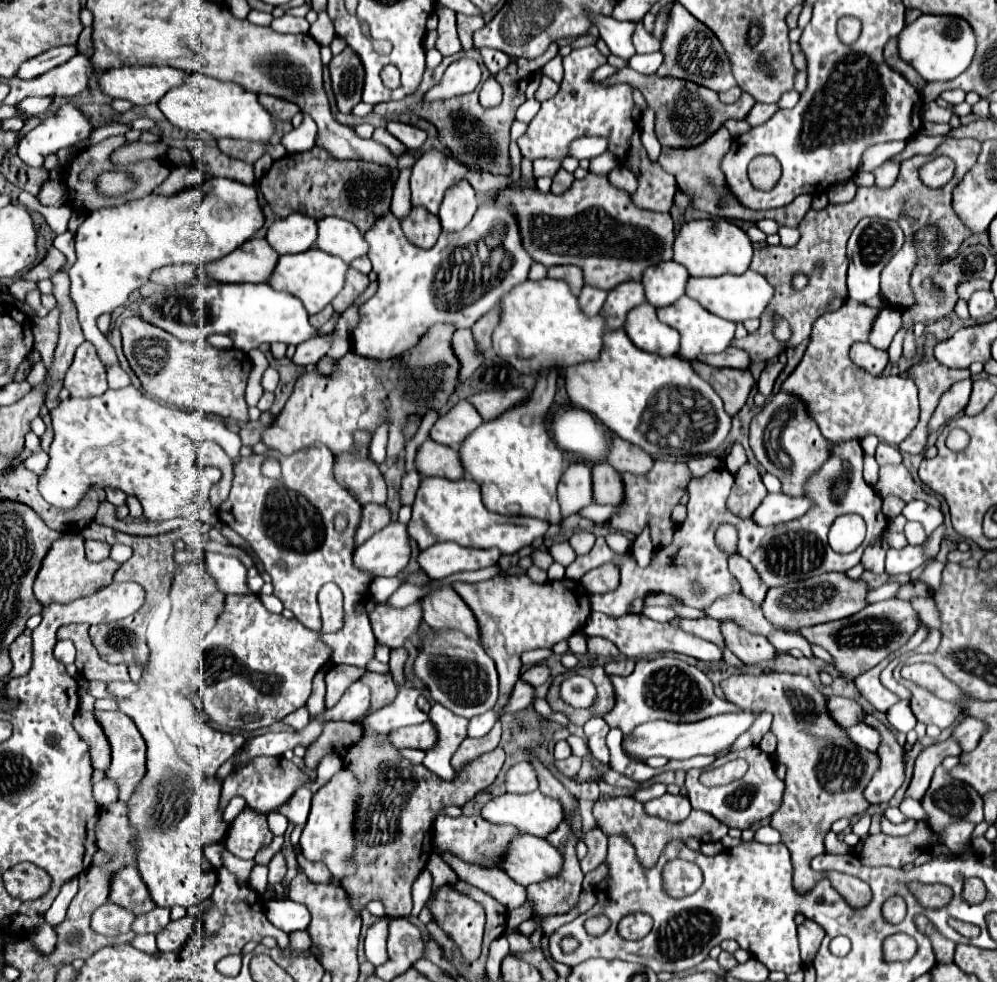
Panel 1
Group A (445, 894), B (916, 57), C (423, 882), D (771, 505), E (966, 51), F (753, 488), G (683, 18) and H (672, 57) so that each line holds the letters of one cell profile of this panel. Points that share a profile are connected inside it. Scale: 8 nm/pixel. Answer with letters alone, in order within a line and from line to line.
A
B E
C
D
F
G H

